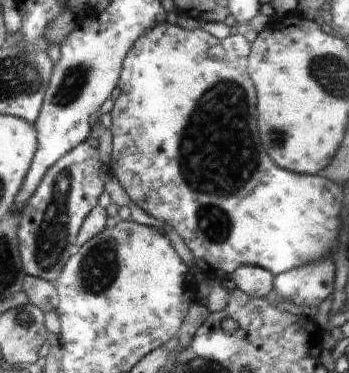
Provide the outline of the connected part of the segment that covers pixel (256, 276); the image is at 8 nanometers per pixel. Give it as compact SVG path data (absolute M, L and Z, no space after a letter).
M244 265L231 274L237 289L251 297L266 298L275 289L275 275L262 267Z

